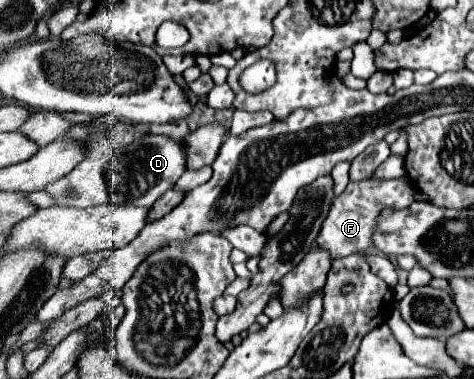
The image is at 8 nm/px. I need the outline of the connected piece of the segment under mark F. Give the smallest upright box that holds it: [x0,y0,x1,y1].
[318,178,414,258]

